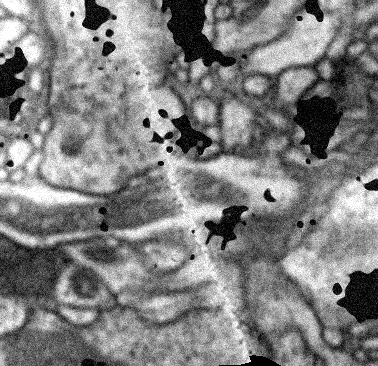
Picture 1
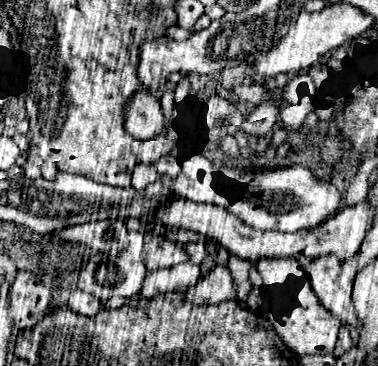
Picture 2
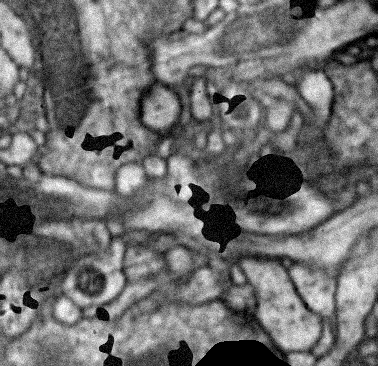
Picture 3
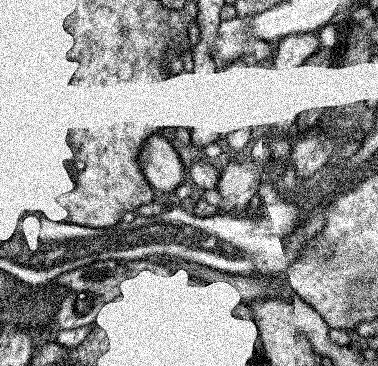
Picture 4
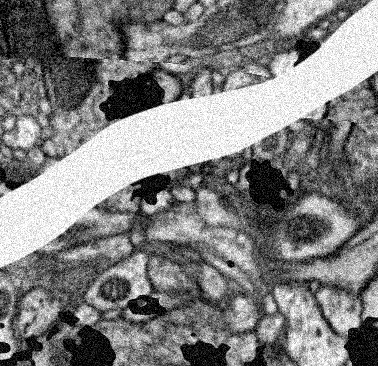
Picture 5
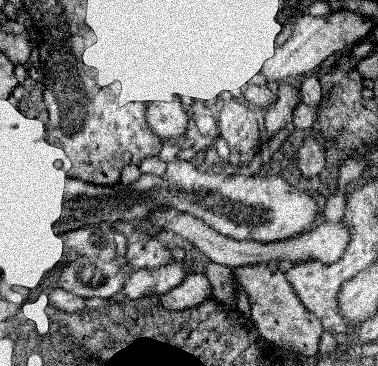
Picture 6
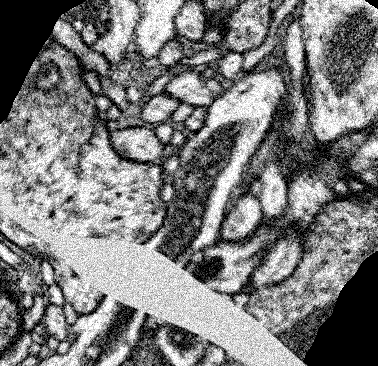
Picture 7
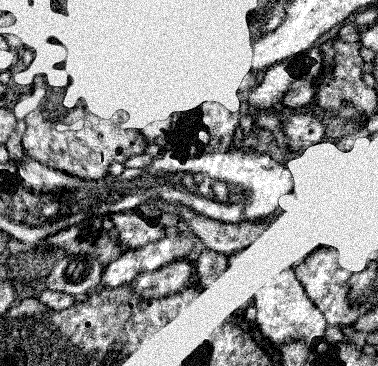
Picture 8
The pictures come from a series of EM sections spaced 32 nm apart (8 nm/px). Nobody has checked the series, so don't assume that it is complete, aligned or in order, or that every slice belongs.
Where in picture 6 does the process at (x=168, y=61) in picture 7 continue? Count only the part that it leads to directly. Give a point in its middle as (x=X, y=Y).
(x=262, y=97)

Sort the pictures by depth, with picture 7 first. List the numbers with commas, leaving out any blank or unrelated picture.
7, 1, 4, 8, 6, 2, 3, 5

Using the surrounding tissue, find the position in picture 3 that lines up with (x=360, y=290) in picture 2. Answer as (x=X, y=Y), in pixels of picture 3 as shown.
(x=343, y=291)

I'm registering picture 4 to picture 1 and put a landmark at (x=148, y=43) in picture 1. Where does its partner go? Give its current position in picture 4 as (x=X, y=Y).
(x=156, y=42)

